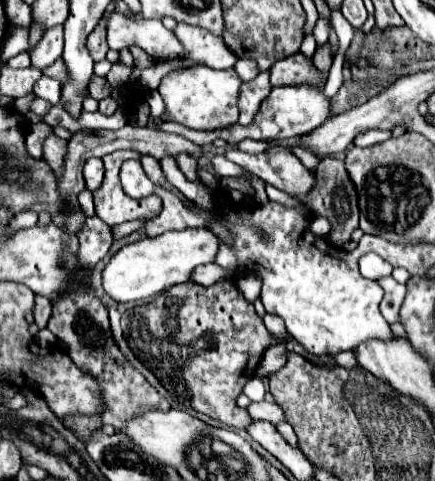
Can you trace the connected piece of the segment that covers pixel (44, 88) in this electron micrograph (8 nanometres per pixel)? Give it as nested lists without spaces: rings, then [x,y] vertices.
[[[42,77],[34,85],[34,95],[40,99],[46,99],[50,105],[56,105],[60,101],[60,83],[50,77]]]

